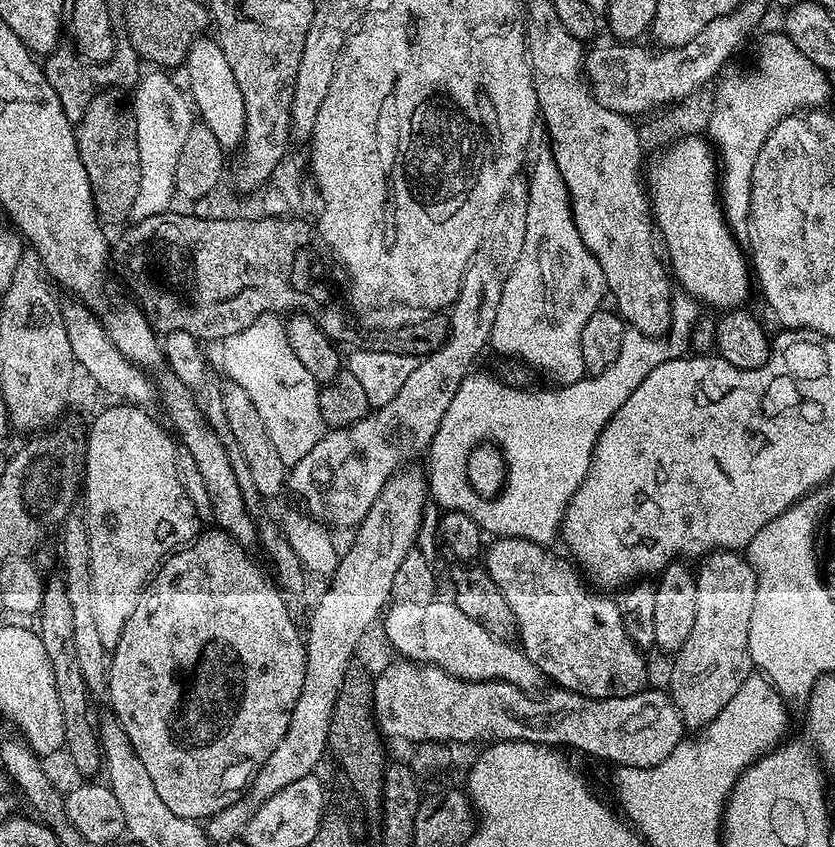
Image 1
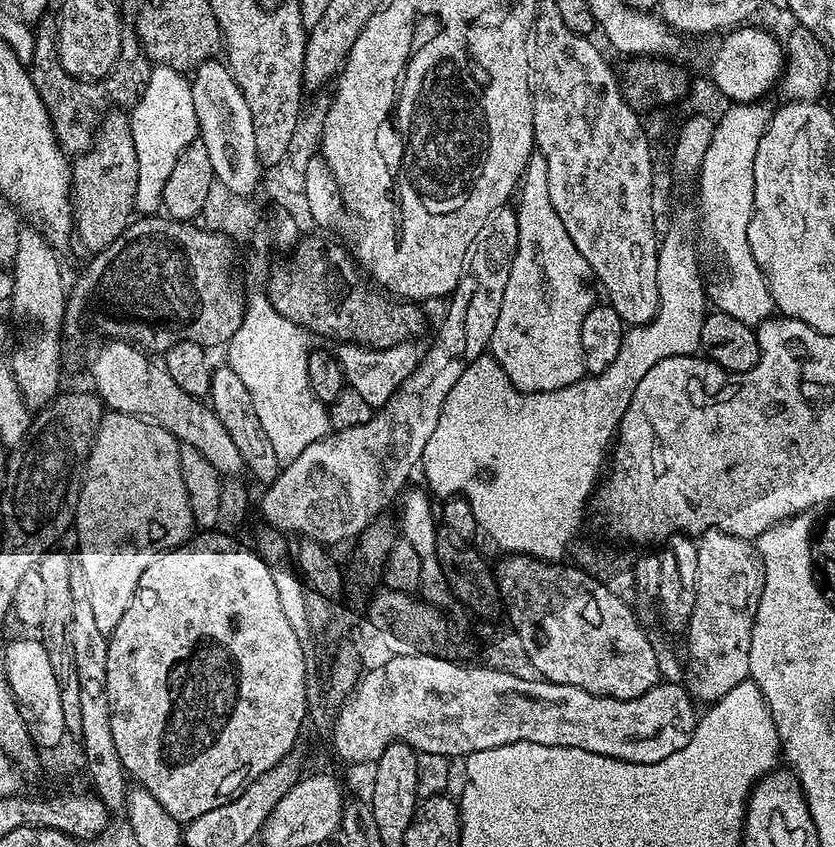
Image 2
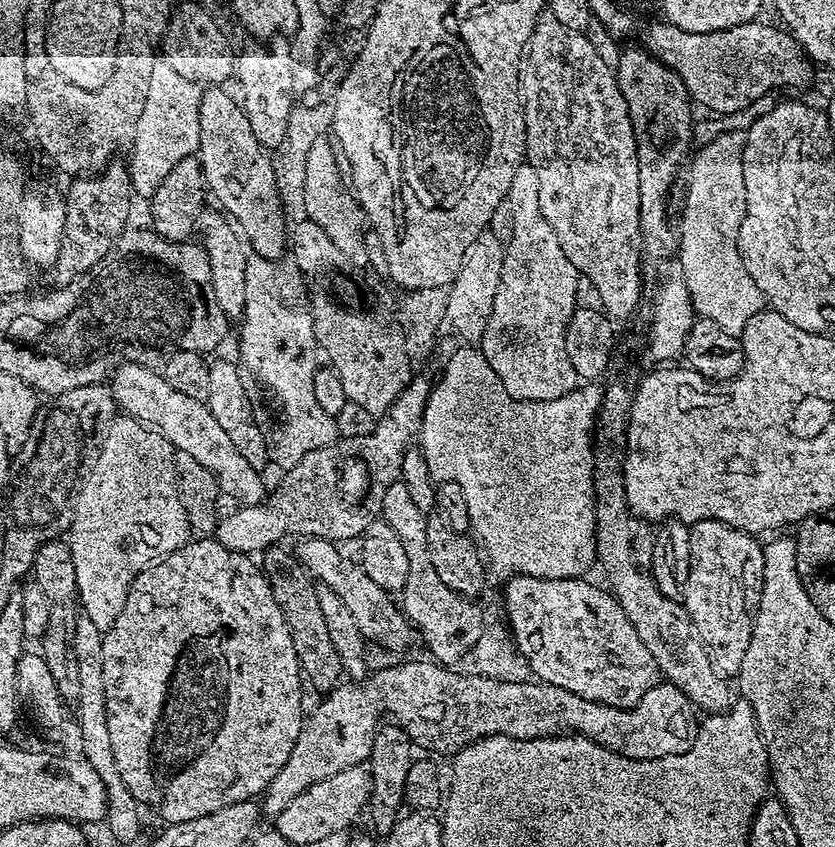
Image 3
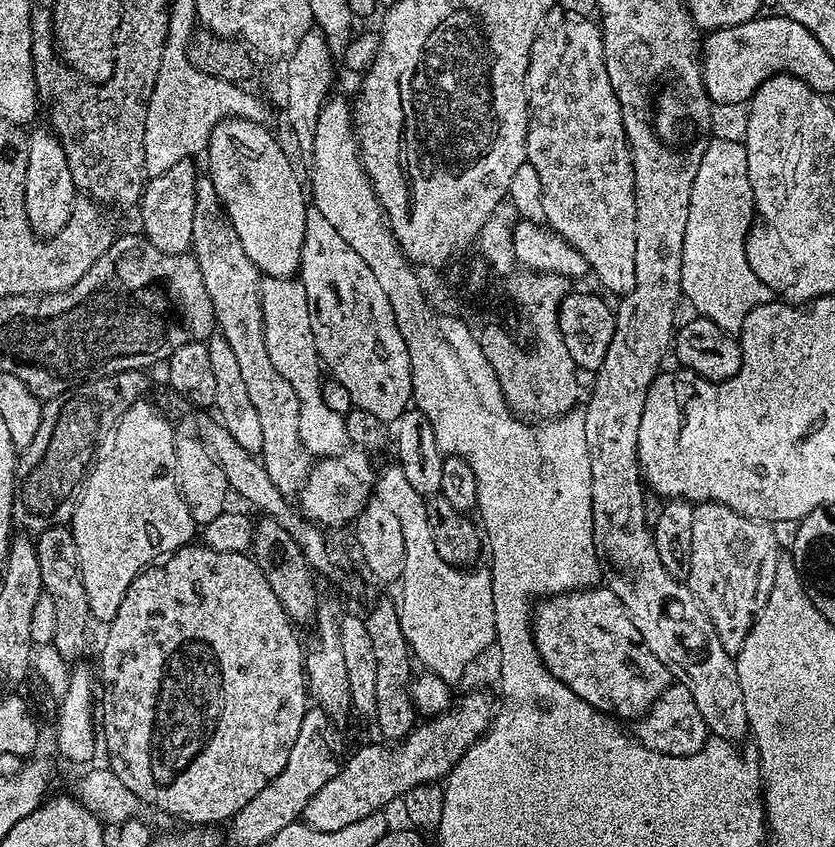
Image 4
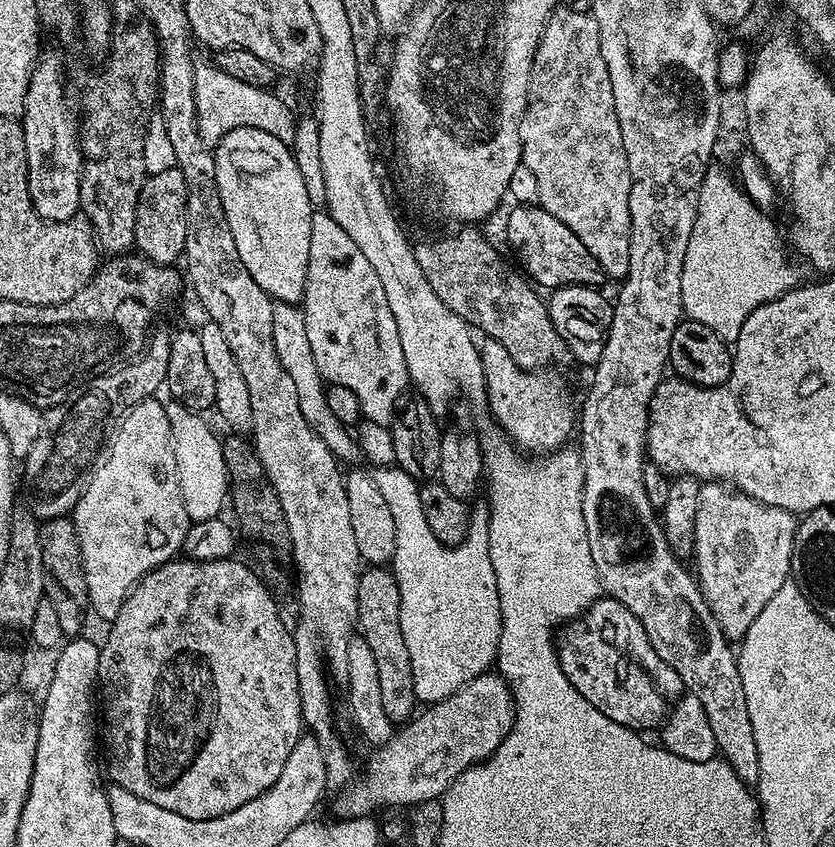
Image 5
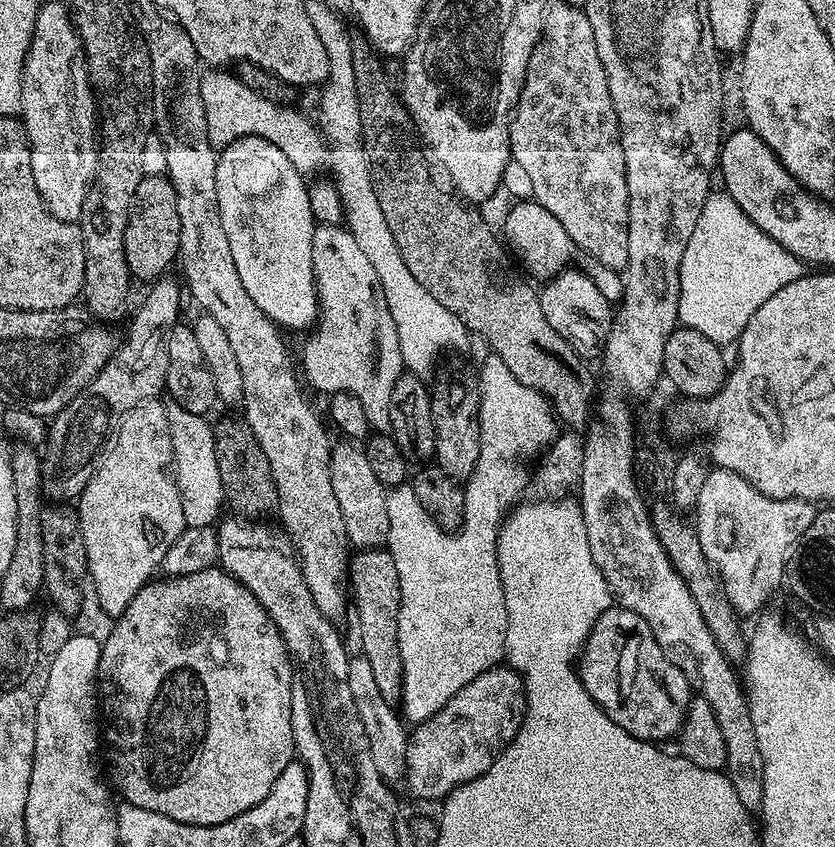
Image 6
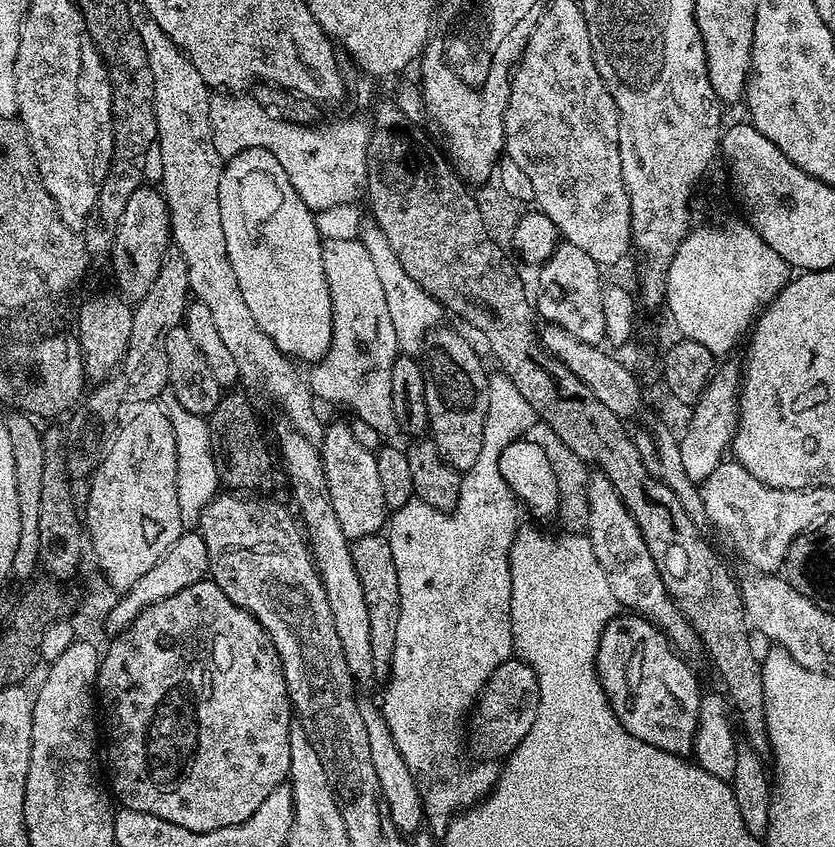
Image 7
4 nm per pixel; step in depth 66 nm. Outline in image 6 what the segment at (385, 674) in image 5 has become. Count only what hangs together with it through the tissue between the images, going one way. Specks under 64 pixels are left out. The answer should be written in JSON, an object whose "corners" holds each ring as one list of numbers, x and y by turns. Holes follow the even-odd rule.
{"corners":[[387,547,365,548,351,557,348,566,350,592,354,597,354,612,360,623,359,651,370,662,382,698,393,706,400,704,404,671,402,650,398,650,398,610,402,606,402,586,398,586,398,570]]}

